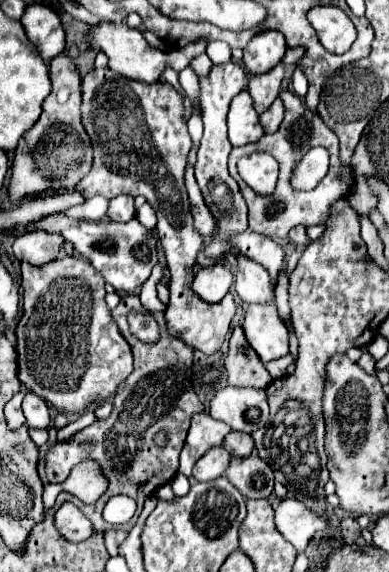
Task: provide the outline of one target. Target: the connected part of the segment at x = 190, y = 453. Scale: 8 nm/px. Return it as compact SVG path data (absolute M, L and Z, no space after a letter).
M206 411L196 413L192 417L192 425L190 425L190 431L188 431L188 437L186 437L186 445L184 445L182 455L180 455L178 473L184 473L186 477L190 477L190 471L192 471L194 463L208 449L220 447L224 443L224 437L226 437L228 431L230 431L230 427L226 427L226 423L212 419Z

